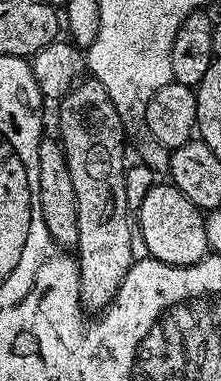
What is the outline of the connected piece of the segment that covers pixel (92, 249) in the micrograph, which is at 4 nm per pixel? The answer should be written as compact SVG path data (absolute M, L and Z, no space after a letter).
M83 79L57 105L56 133L66 152L66 166L76 190L76 260L82 273L82 300L87 310L101 311L114 300L114 292L135 262L128 229L132 214L125 191L128 138L112 99L108 99L108 91L104 91L104 83Z

